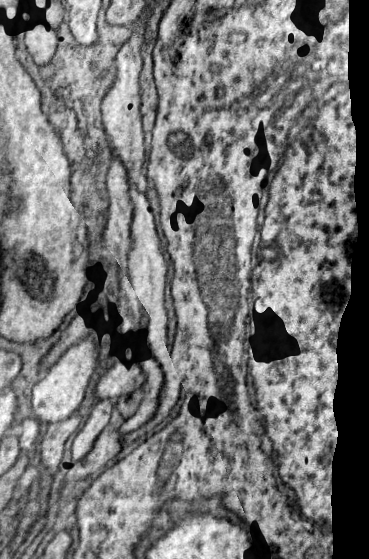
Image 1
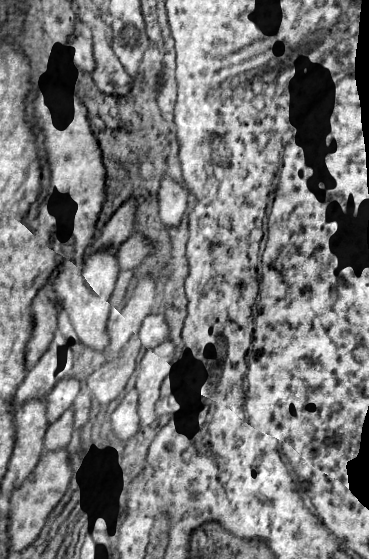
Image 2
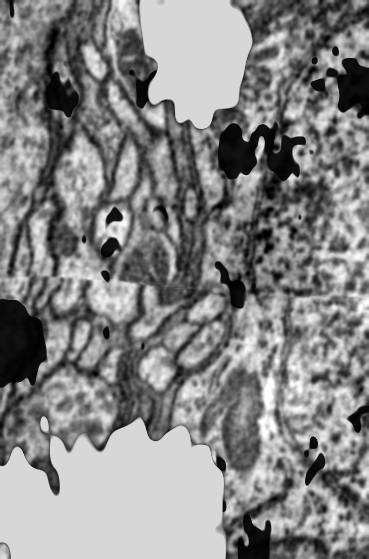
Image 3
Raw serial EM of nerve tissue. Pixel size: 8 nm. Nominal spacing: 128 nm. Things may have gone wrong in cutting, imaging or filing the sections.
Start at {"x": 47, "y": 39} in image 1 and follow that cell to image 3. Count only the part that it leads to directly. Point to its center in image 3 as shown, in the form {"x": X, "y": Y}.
{"x": 98, "y": 65}

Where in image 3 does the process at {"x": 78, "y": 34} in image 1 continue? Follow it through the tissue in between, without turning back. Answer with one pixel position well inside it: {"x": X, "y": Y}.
{"x": 126, "y": 41}

